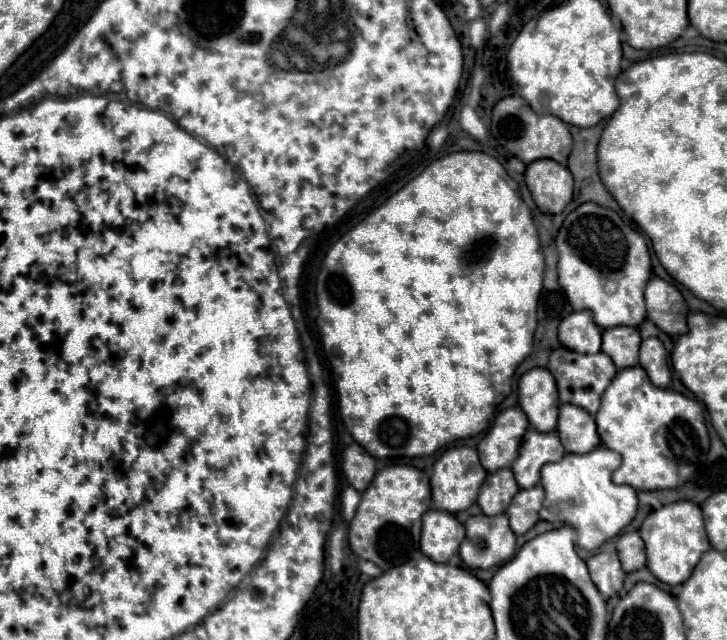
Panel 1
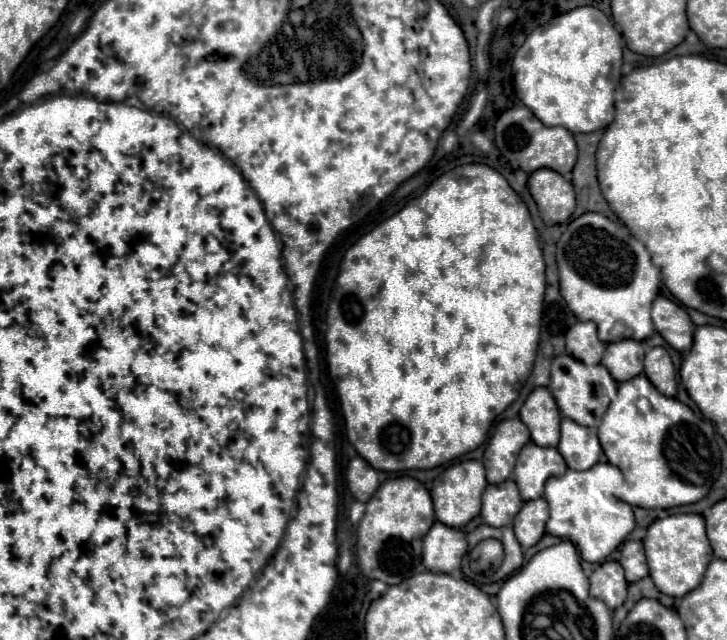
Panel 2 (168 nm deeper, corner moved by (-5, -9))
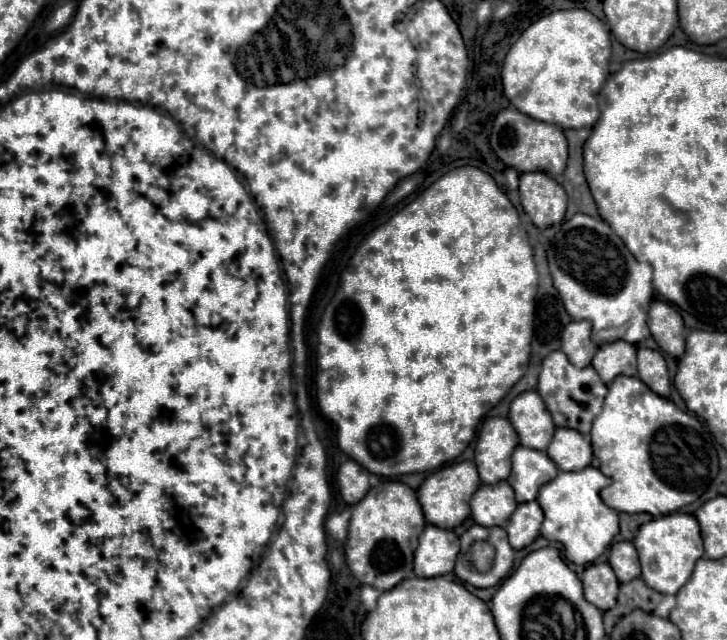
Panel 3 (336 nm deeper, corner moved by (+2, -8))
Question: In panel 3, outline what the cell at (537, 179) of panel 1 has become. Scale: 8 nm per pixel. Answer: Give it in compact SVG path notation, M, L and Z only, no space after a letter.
M521 173L519 195L523 211L531 217L533 225L547 229L561 223L567 209L565 189L545 173Z

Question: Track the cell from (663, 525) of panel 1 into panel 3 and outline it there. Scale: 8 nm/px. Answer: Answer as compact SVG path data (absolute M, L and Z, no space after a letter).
M671 513L661 519L651 519L649 523L641 525L641 531L637 531L633 543L639 553L643 581L651 589L669 595L675 595L687 583L697 559L701 559L703 555L699 523L695 515L689 513Z

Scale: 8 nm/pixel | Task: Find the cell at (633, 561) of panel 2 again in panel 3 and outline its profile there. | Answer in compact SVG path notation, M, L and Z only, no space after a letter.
M619 541L619 543L611 545L609 565L613 567L619 583L629 583L631 579L641 577L637 551L635 551L635 545L631 541Z

